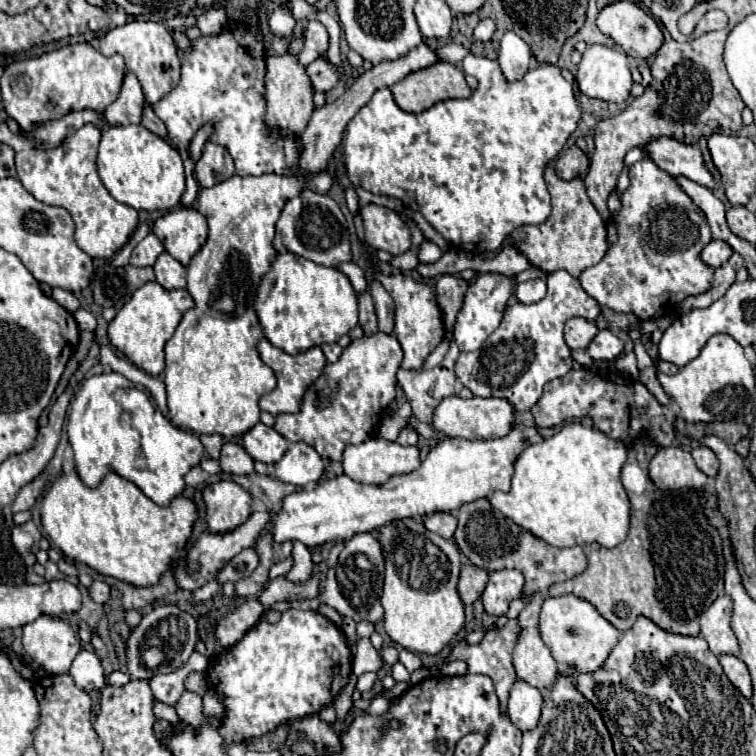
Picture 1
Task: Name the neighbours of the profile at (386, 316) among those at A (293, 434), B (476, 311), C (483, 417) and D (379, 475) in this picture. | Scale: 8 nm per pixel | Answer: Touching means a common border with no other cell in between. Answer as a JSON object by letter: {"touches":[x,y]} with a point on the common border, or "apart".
{"A":{"touches":[384,332]},"B":"apart","C":"apart","D":"apart"}

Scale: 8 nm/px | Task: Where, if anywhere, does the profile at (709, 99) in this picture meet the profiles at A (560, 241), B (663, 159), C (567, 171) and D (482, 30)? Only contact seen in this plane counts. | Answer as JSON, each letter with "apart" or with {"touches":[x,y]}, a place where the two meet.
{"A":{"touches":[592,202]},"B":{"touches":[671,138]},"C":{"touches":[588,166]},"D":"apart"}

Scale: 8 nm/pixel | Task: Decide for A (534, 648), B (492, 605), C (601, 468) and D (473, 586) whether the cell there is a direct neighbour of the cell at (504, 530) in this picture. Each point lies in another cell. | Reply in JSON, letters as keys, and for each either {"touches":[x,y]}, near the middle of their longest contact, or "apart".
{"A":{"touches":[537,592]},"B":{"touches":[517,570]},"C":{"touches":[529,530]},"D":{"touches":[477,566]}}

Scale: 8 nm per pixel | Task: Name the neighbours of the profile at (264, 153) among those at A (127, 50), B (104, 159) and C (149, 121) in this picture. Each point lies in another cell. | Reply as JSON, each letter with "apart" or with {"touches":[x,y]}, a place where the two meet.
{"A":{"touches":[174,86]},"B":{"touches":[174,147]},"C":{"touches":[161,120]}}

